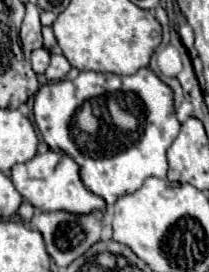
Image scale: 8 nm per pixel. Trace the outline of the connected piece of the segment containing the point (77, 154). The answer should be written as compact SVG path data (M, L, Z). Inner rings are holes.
M140 68L134 76L116 76L84 70L74 80L44 84L34 96L34 118L44 142L52 150L62 150L70 158L74 158L80 164L80 176L84 186L90 192L102 196L108 206L112 206L120 196L136 192L148 176L166 178L166 150L180 132L180 122L174 112L174 92L150 68ZM98 96L106 96L112 102L110 106L114 106L116 118L112 120L114 126L122 132L128 132L126 140L134 142L114 142L114 132L100 132L100 136L96 136L96 152L92 150L92 154L84 154L72 140L70 122L76 110L86 100Z

